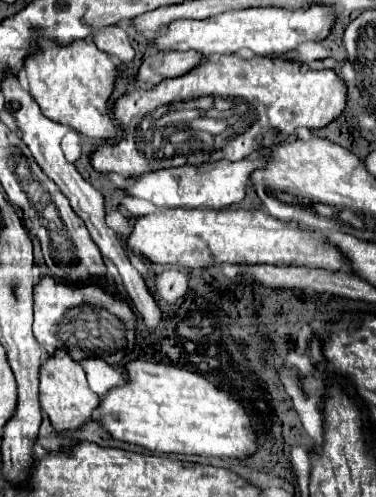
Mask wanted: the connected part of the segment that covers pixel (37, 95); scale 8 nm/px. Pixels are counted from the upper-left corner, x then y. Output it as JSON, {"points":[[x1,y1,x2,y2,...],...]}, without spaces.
{"points":[[121,24,95,32,93,42,77,40,75,44,71,44,71,48,59,48,59,44,39,44,39,52,35,52,35,56,31,56,31,60,27,60,25,64,29,92,49,120,71,126,73,130,89,138,113,140,117,138,119,126,109,116,107,104,115,88,117,66,109,56,115,56,123,64,129,64,135,56,135,50,131,48]]}

